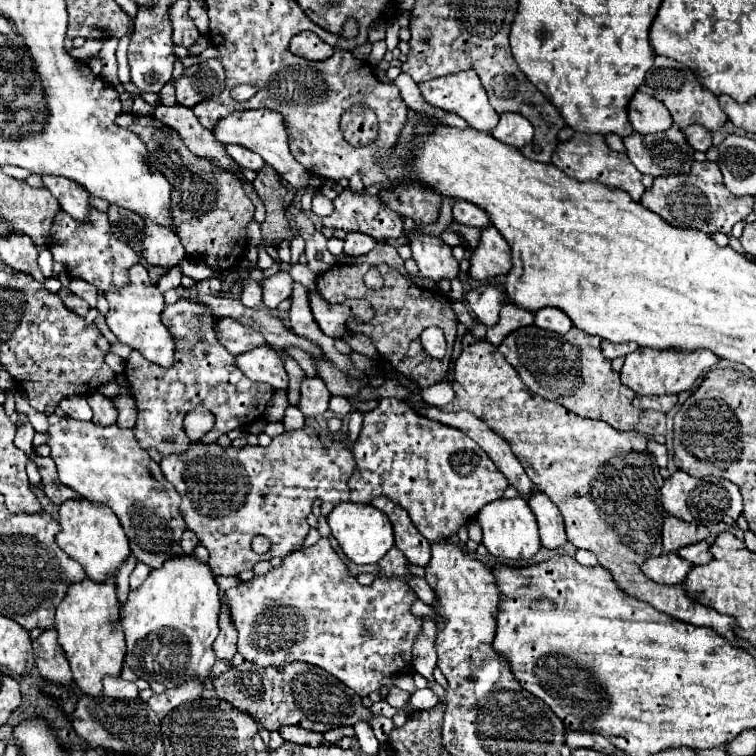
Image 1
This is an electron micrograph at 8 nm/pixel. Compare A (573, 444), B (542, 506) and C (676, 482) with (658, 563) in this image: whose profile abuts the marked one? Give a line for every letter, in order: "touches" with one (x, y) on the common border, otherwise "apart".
A: touches (653, 580)
B: apart
C: apart

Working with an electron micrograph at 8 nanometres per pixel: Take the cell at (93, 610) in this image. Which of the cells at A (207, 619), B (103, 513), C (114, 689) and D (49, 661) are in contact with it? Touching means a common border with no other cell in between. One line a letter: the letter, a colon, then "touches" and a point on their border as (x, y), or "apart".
A: touches (123, 633)
B: touches (99, 580)
C: touches (102, 682)
D: touches (64, 653)

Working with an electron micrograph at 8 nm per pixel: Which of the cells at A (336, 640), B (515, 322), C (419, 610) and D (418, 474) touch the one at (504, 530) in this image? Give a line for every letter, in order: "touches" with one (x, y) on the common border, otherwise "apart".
A: apart
B: apart
C: apart
D: touches (485, 505)

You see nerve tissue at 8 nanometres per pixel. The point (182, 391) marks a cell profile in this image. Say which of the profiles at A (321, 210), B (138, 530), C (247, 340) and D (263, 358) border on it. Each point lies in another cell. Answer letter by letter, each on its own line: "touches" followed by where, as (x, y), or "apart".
A: apart
B: touches (137, 440)
C: touches (219, 339)
D: touches (251, 379)

